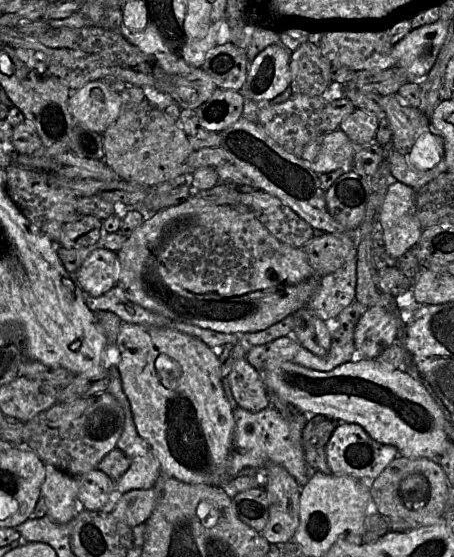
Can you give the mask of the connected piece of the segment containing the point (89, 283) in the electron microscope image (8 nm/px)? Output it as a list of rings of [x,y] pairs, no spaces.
[[[97,248],[90,251],[75,276],[85,294],[100,296],[116,284],[117,271],[116,252]]]

